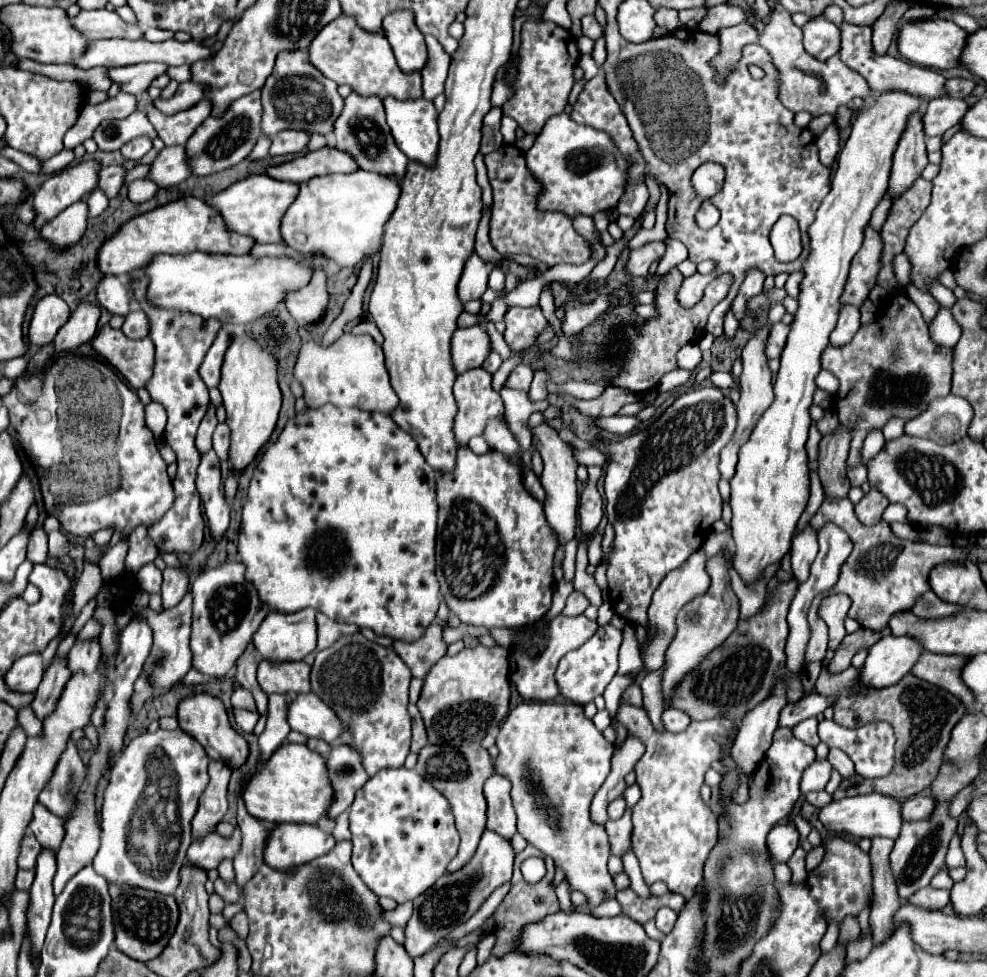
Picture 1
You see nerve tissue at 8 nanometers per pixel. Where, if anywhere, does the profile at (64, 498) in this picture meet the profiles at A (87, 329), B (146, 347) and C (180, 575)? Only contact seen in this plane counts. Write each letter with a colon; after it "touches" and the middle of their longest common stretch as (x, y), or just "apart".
A: touches (65, 352)
B: touches (120, 376)
C: apart

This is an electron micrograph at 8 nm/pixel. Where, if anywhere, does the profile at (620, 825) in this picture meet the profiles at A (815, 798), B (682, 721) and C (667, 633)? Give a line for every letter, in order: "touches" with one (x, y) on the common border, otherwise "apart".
A: apart
B: apart
C: apart

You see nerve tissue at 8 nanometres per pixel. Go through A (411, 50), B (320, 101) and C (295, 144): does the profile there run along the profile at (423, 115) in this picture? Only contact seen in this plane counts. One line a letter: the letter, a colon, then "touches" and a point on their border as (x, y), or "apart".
A: apart
B: apart
C: apart

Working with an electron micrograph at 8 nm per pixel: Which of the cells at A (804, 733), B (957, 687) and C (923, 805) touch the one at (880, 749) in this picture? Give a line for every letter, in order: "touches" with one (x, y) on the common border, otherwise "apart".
A: touches (817, 732)
B: apart
C: apart

